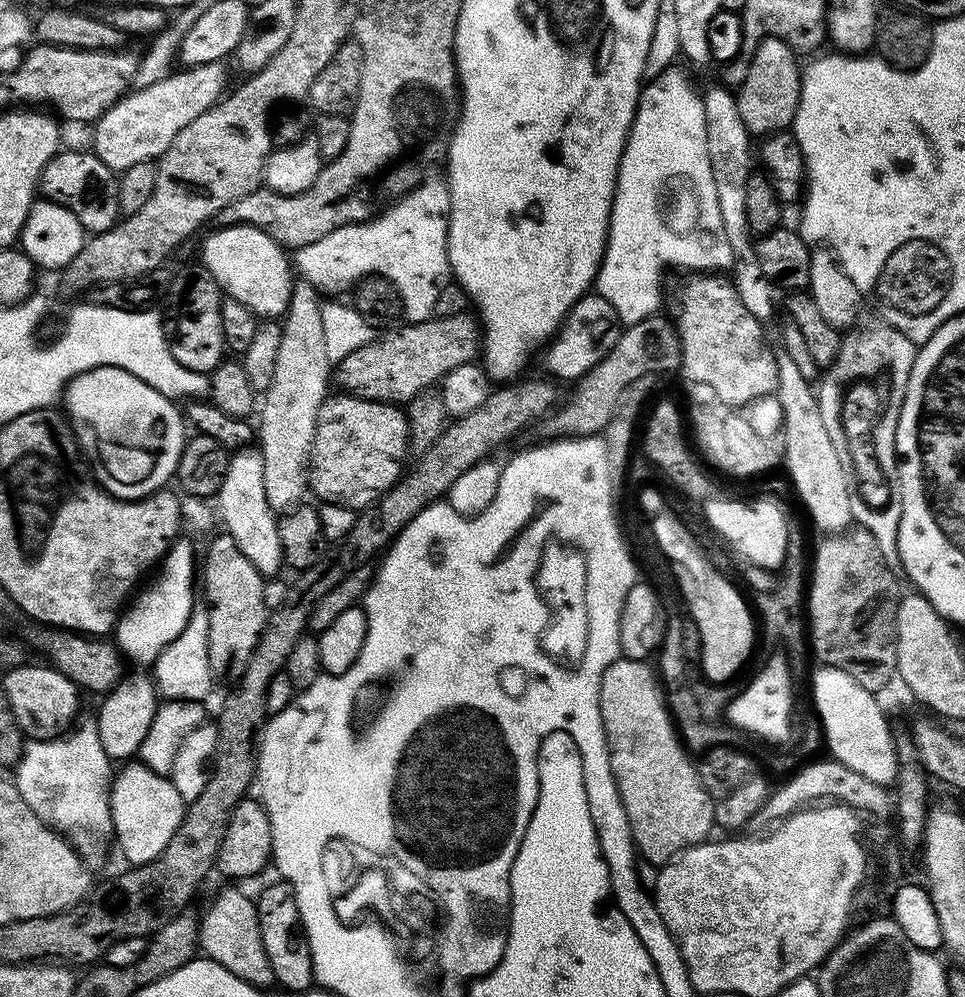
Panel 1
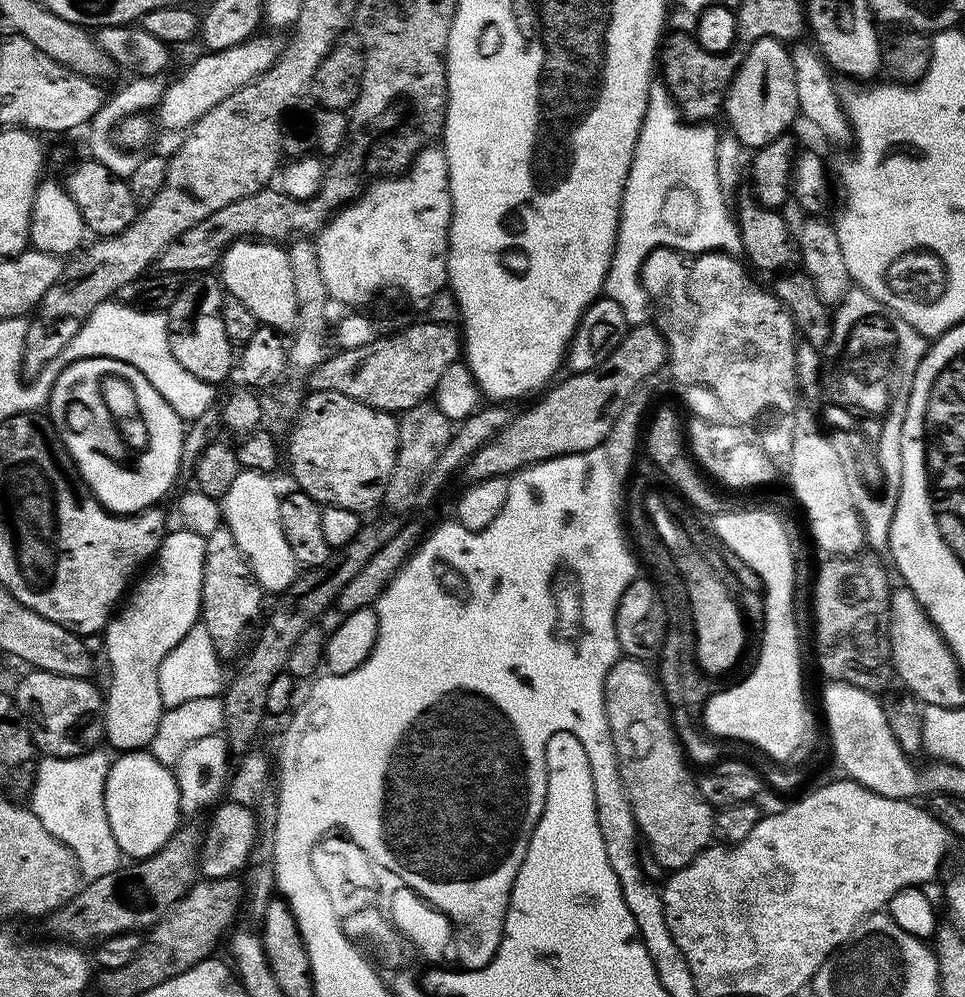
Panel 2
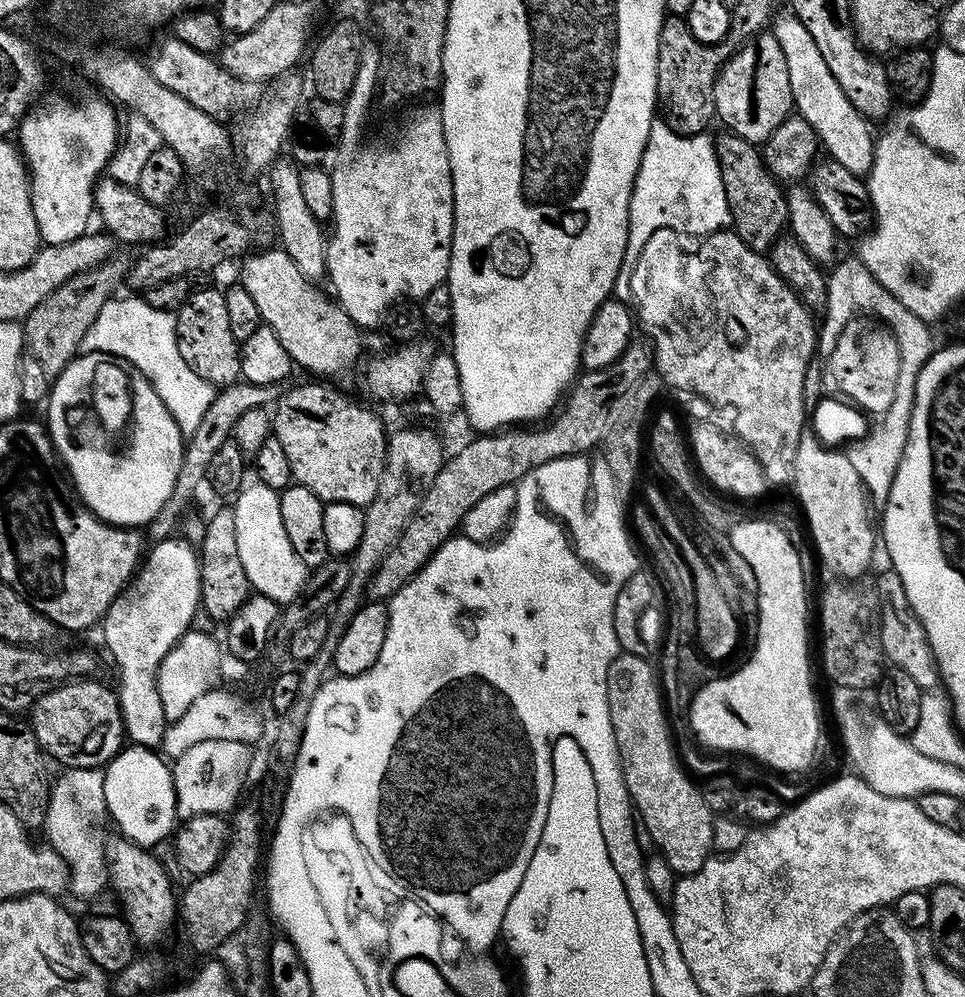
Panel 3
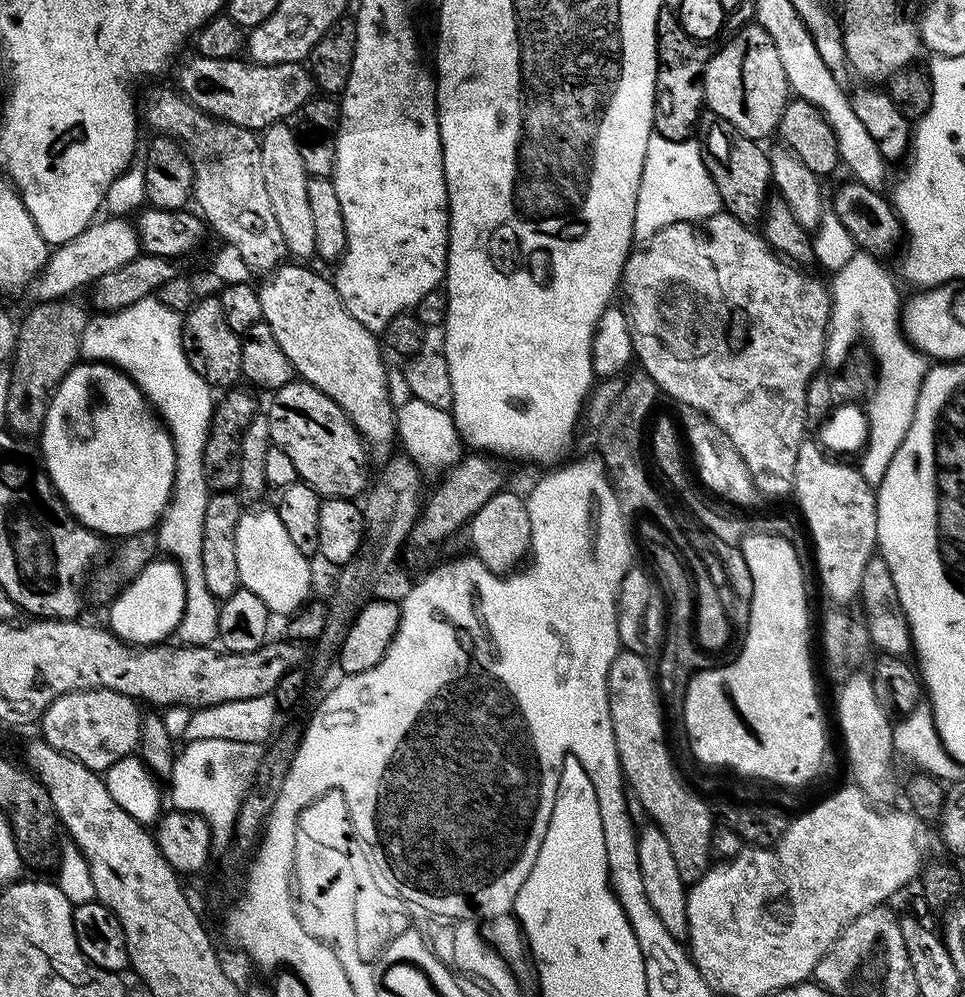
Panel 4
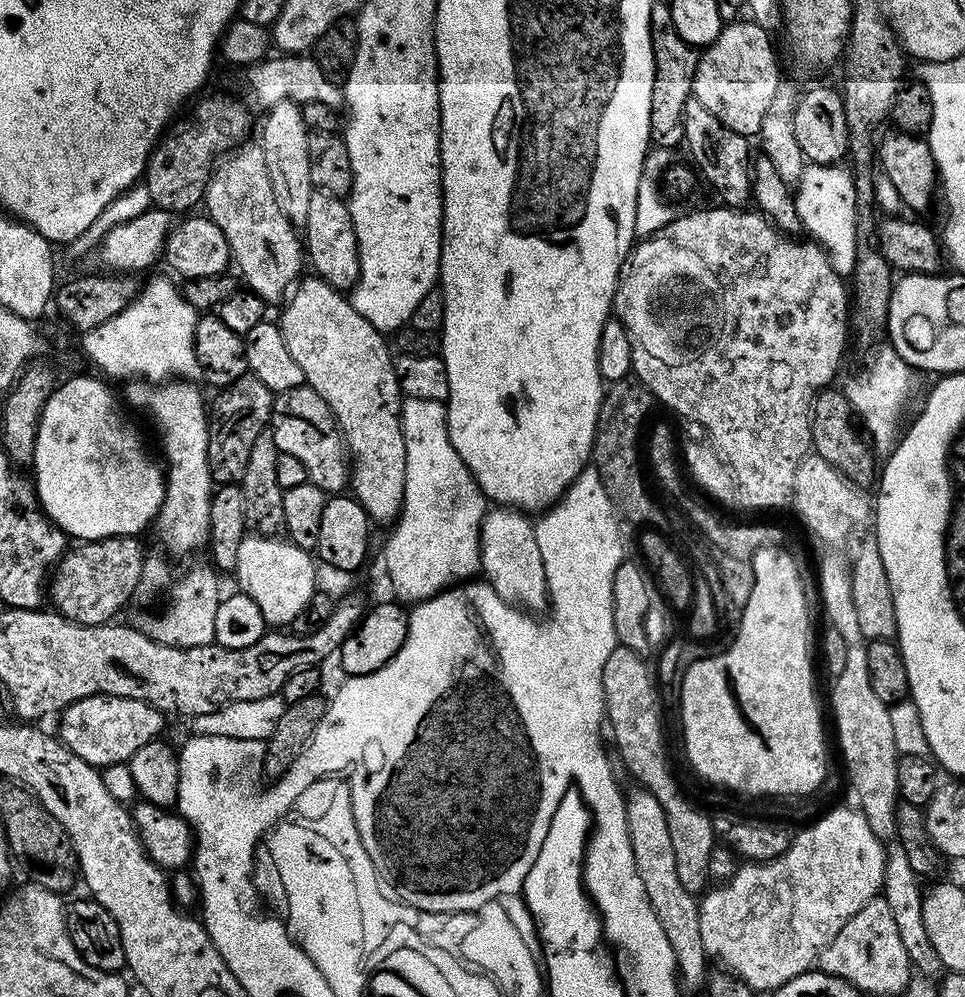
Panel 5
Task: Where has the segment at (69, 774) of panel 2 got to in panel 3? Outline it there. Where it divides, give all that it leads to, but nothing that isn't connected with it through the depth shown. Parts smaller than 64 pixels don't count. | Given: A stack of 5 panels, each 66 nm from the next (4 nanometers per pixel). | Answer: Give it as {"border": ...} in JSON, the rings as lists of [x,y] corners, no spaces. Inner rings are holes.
{"border":[[[70,768],[61,771],[61,776],[57,778],[56,784],[51,785],[51,796],[49,798],[48,813],[42,827],[43,834],[48,835],[47,847],[52,848],[66,862],[68,867],[68,888],[76,896],[88,900],[91,896],[99,894],[106,888],[108,877],[108,858],[106,855],[105,837],[100,837],[100,832],[96,829],[94,814],[101,809],[105,809],[103,786],[105,784],[105,773],[98,768]]]}

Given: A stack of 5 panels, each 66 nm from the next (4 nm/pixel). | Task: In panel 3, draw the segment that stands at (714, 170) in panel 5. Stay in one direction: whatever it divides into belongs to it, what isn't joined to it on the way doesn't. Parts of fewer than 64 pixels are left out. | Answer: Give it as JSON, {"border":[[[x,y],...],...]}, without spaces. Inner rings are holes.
{"border":[[[727,130],[721,133],[720,137],[718,135],[715,137],[714,143],[722,174],[722,186],[726,190],[731,227],[736,235],[742,238],[742,242],[750,246],[750,250],[761,254],[767,253],[772,243],[785,235],[789,227],[785,189],[772,177],[757,145]]]}

